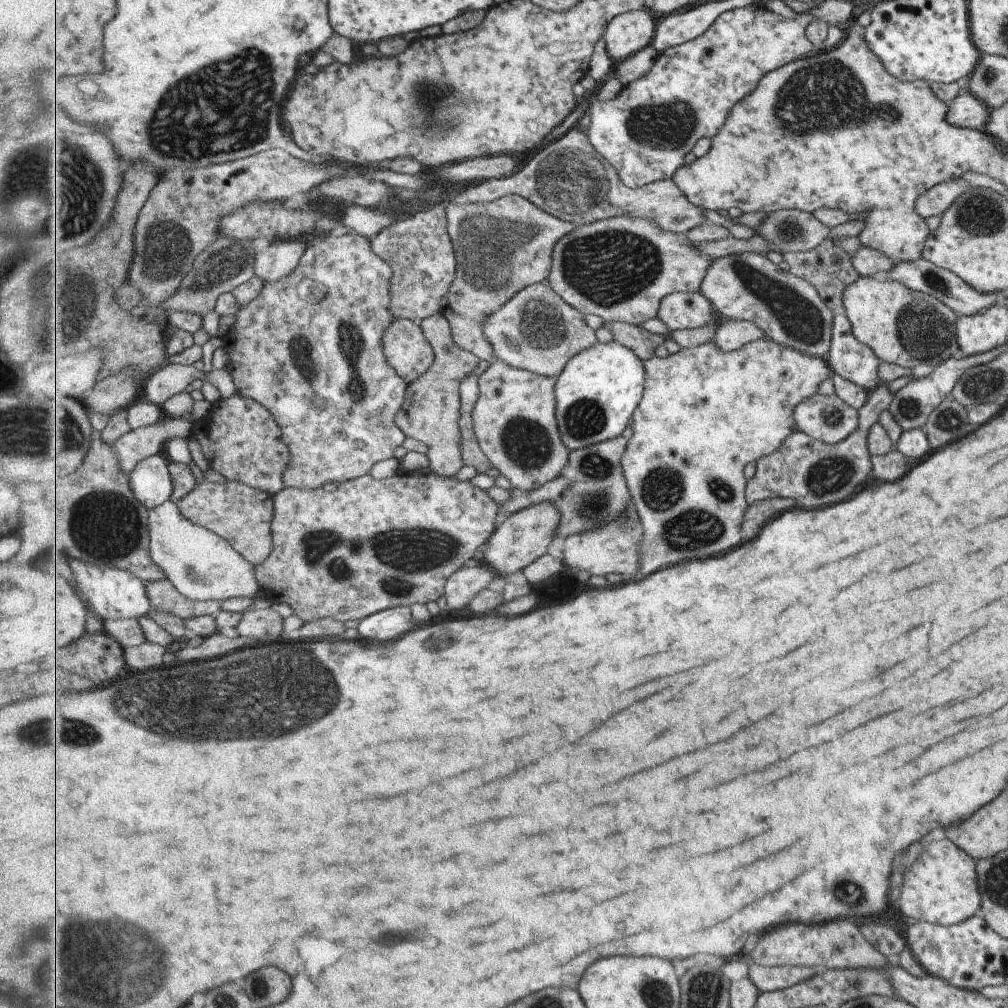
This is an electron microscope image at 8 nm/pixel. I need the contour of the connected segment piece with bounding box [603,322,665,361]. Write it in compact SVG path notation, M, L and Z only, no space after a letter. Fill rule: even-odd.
M608 323L603 326L610 330L613 338L625 346L632 348L646 361L655 356L655 350L665 342L663 335L653 334L645 330L642 325L630 325L627 323Z

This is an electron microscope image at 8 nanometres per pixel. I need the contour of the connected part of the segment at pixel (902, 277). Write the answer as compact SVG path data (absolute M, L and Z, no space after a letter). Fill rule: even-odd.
M921 258L907 263L896 262L896 264L882 276L903 283L912 291L919 291L934 296L937 300L940 300L945 304L945 306L948 306L955 313L956 317L968 317L984 311L986 308L993 305L993 302L995 302L997 296L999 296L997 292L982 293L975 291L974 288L971 288L966 282L963 282L963 280L958 276L955 276L951 271L935 266L928 260Z

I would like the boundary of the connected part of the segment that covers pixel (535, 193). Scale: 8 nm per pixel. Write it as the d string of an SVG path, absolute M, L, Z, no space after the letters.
M581 128L571 130L559 142L538 150L537 156L533 156L529 164L520 166L515 174L471 185L465 191L465 198L468 202L489 203L505 195L521 195L548 213L580 226L613 217L631 216L656 221L665 232L684 234L707 221L704 210L694 205L672 178L636 189L623 184L617 168L613 168L613 164L597 152L588 133Z

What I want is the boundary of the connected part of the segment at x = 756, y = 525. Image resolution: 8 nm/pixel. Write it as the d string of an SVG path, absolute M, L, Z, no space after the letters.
M785 497L767 499L750 505L744 520L745 542L757 538L767 520L771 520L771 518L775 518L775 516L779 516L779 514L795 508L795 506L797 506L796 500Z

